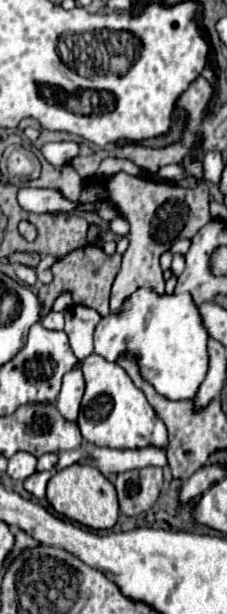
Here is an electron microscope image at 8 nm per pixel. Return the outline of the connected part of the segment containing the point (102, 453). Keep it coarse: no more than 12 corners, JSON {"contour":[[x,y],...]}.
{"contour":[[162,449],[62,451],[56,469],[88,461],[102,471],[164,467]]}

